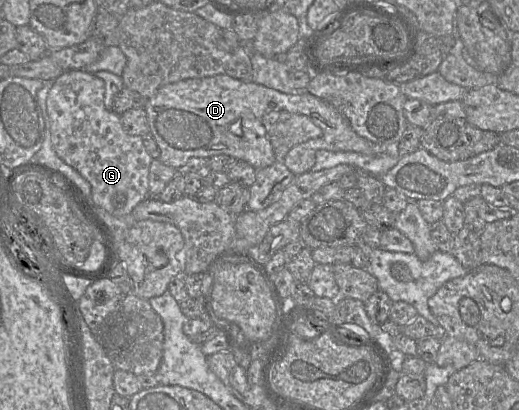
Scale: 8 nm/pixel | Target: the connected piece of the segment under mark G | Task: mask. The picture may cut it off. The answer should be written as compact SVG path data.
M83 69L66 70L53 80L46 99L51 142L56 154L90 183L89 198L94 207L103 208L114 216L125 216L149 196L149 169L153 159L147 152L142 137L125 132L121 115L106 110L104 93L104 82Z

